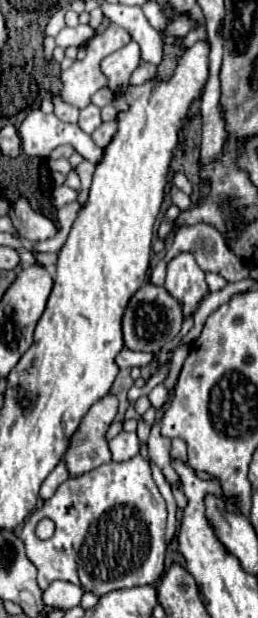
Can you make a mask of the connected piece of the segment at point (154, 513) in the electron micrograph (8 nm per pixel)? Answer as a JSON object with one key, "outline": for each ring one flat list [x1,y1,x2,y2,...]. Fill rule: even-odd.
{"outline":[[137,455,125,463,111,461,107,465,101,465,93,469,89,477,85,475,81,479,67,479,65,483,61,483,57,493,25,521,19,537,23,539,29,561,33,561,33,565,39,571,41,589,49,587,51,581,61,579,75,583,83,589,97,589,97,593,111,593,125,587,153,585,161,577,165,569,165,549,167,549,165,523,167,523,165,499,161,497,151,477,149,461,143,455],[43,517,49,517,55,523,55,533,47,541,41,541,35,535,35,527]]}

